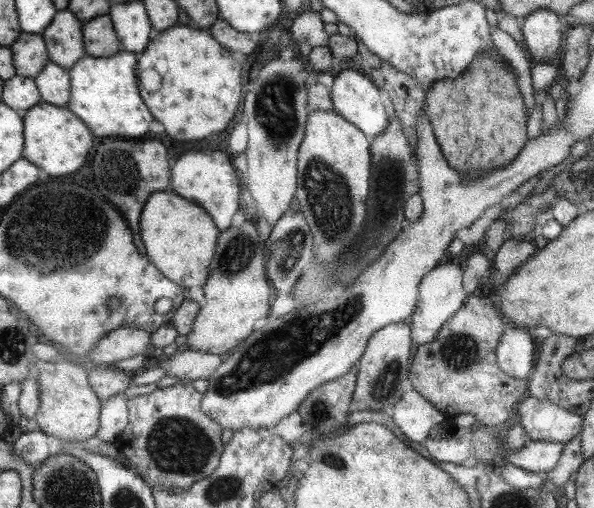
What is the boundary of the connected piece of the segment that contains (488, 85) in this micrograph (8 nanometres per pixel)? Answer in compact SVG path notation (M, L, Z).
M480 56L476 58L458 78L434 82L425 92L423 112L431 123L436 142L440 141L443 158L463 176L477 175L508 165L519 154L526 143L524 123L526 123L526 104L516 82L514 70L502 59Z

